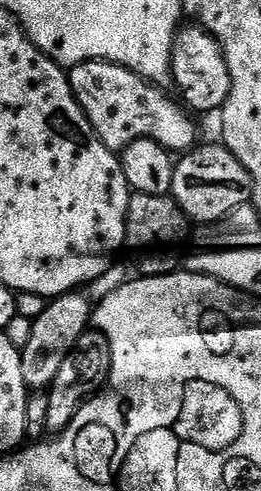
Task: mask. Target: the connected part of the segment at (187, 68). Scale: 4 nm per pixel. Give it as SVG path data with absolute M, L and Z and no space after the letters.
M201 26L179 27L170 51L170 75L172 84L178 87L181 103L187 109L217 113L230 96L228 62L214 41L214 37Z

